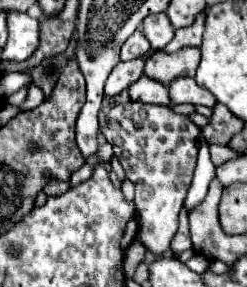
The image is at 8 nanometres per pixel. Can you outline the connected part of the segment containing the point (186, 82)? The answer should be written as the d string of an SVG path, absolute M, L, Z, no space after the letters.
M180 77L170 83L170 99L172 103L194 103L206 105L210 109L216 105L216 97L210 95L210 91L198 87L196 81L190 77Z

